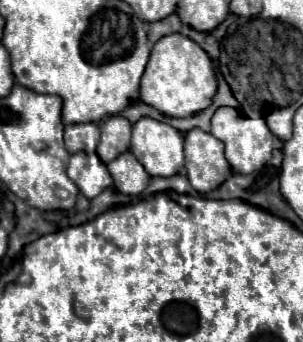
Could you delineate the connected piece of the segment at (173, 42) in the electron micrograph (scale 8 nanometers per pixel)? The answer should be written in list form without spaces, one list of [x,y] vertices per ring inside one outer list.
[[[172,33],[162,37],[150,53],[150,61],[140,79],[140,99],[168,117],[192,117],[210,107],[216,95],[216,75],[208,53],[192,39]]]

